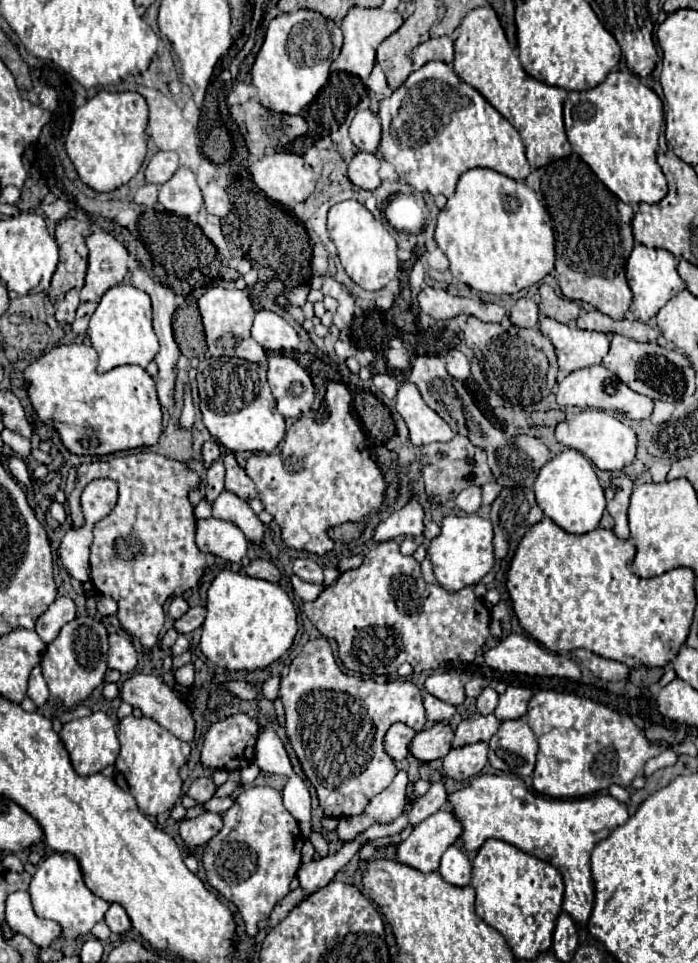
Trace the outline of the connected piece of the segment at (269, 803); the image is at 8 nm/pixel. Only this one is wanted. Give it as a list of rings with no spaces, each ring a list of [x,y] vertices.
[[[271,786],[243,790],[223,814],[223,820],[223,830],[207,842],[203,866],[209,884],[239,908],[247,934],[255,936],[259,920],[267,920],[273,906],[289,892],[289,884],[301,866],[303,836],[297,820],[285,810],[281,792]]]

